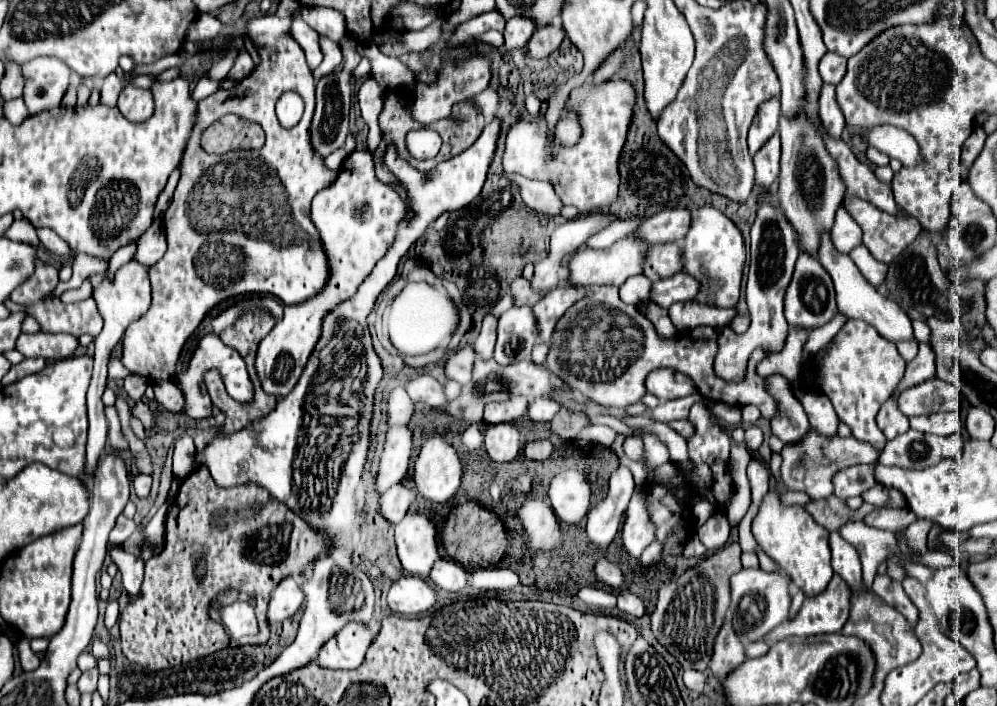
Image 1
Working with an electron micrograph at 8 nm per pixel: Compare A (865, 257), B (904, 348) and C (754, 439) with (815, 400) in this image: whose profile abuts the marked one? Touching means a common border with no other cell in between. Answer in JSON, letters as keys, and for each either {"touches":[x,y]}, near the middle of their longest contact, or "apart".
{"A":"apart","B":"apart","C":"apart"}

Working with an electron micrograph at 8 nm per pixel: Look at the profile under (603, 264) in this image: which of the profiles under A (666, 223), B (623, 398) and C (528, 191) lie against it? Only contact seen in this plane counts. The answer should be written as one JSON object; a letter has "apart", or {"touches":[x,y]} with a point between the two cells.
{"A":{"touches":[639,240]},"B":{"touches":[603,285]},"C":"apart"}

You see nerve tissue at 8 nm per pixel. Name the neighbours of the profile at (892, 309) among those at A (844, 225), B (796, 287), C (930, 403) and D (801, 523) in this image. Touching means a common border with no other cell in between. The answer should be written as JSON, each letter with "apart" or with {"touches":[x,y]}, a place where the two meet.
{"A":{"touches":[834,247]},"B":{"touches":[832,282]},"C":"apart","D":"apart"}

